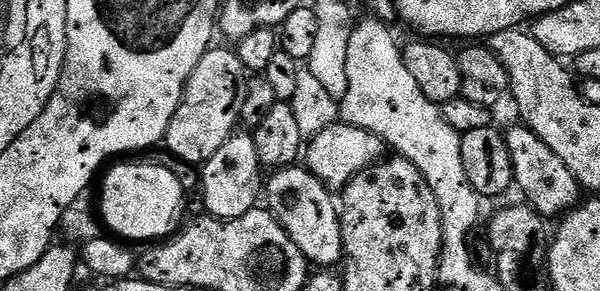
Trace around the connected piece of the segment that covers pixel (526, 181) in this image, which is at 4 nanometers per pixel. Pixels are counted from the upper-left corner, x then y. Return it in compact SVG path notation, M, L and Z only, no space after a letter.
M518 127L506 129L505 132L509 158L513 162L514 187L523 191L522 199L540 216L566 216L572 208L579 207L581 203L581 185L578 178L573 174L573 170L569 170L569 166L565 166L565 162L561 162L561 158L557 158L557 154L553 154L553 150L549 150L549 146L545 146L545 142L541 142L541 138L537 138L537 134L533 134L531 128Z

